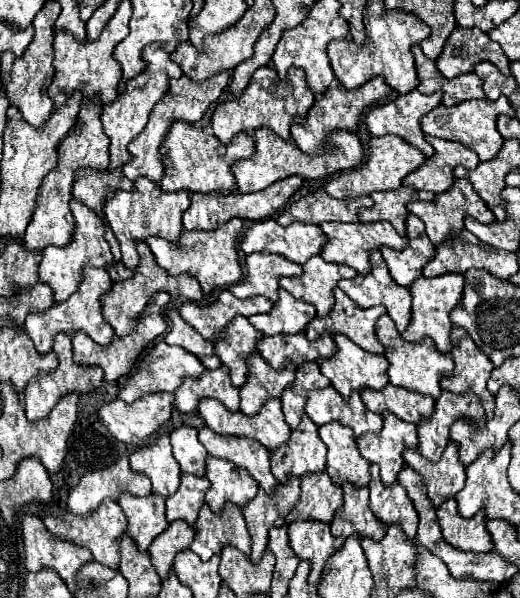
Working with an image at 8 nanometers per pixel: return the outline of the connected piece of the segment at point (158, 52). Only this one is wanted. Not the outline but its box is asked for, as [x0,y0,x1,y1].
[102,43,182,169]

